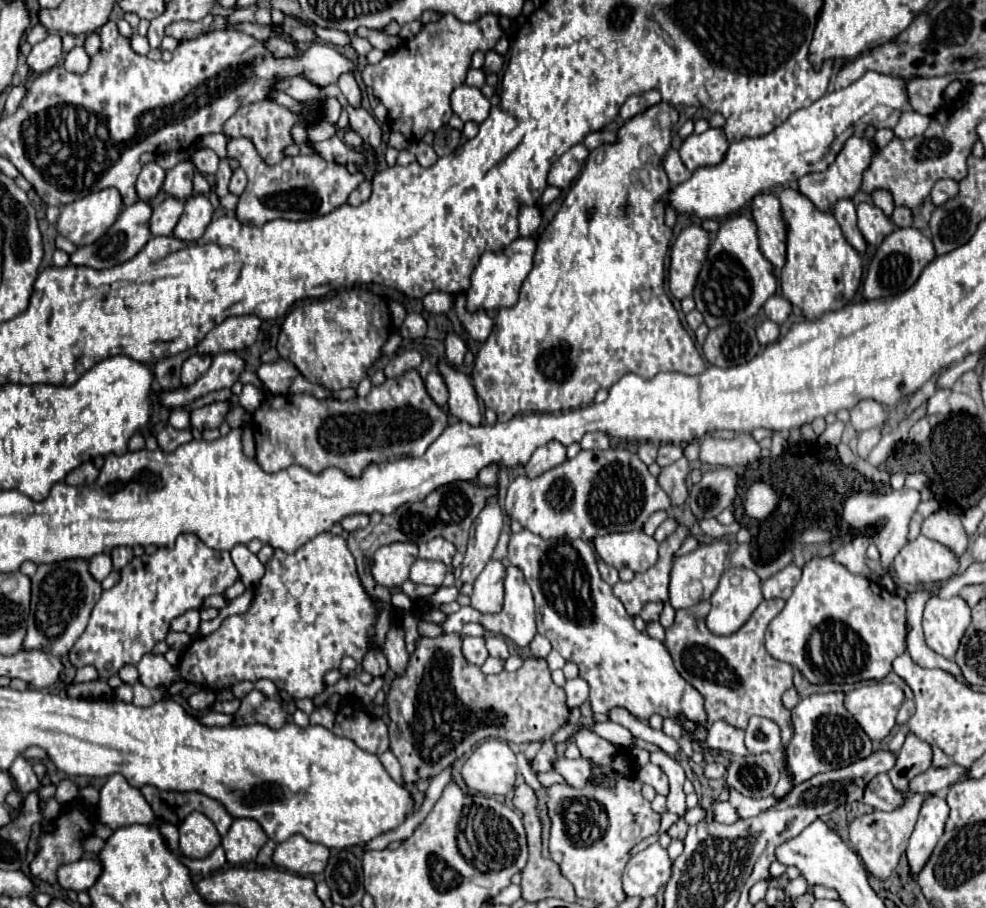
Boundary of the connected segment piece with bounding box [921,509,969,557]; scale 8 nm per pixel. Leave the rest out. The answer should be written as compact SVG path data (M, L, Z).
M945 509L929 515L921 527L921 533L933 541L939 541L957 557L961 557L969 545L969 537L961 525L959 515L949 513Z

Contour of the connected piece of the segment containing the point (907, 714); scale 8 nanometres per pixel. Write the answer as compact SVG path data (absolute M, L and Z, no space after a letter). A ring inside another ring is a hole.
M905 699L896 717L898 725L904 725L911 718L915 712L915 705L913 700Z

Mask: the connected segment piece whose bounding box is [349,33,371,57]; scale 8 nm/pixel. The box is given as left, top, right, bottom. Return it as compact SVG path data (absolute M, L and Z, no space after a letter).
M351 33L351 41L349 41L349 45L359 53L359 57L363 57L367 51L371 51L369 41L367 41L367 39L361 39L361 37L355 35L355 33Z

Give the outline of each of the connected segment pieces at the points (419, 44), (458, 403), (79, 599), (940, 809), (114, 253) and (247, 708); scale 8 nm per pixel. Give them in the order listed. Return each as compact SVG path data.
M443 13L439 21L423 25L423 29L405 43L411 57L401 57L401 49L391 57L387 53L377 65L365 65L365 69L361 69L361 79L389 109L391 131L401 133L409 141L423 139L427 131L439 131L449 123L453 115L451 93L465 83L465 75L471 69L471 55L475 51L493 49L501 35L503 29L495 15L481 17L473 23L461 23L453 15Z
M441 363L439 371L443 373L443 379L449 387L449 411L459 417L461 421L467 421L469 425L481 423L481 411L477 405L477 395L473 385L469 383L467 375L453 371L449 365Z
M85 559L39 565L31 577L31 613L27 619L25 649L71 649L83 635L91 609L101 597L101 583L87 573Z
M933 793L925 797L915 831L909 837L907 845L907 859L913 873L919 873L919 869L927 863L927 857L935 849L939 837L943 835L947 815L949 815L949 805L945 797Z
M139 201L135 205L129 205L121 211L121 215L117 217L115 225L103 235L103 239L91 243L91 245L85 245L85 247L79 247L75 251L75 255L71 255L71 263L73 265L87 265L87 267L93 267L93 269L105 269L105 267L113 267L113 265L119 265L123 261L129 261L131 257L135 257L143 247L145 243L153 237L151 235L151 229L149 229L149 219L151 219L151 205L147 201Z
M257 689L247 693L241 699L241 707L237 713L233 713L233 723L235 727L239 725L251 725L251 723L261 723L271 729L281 729L283 725L291 723L293 717L283 709L279 699L269 699Z

